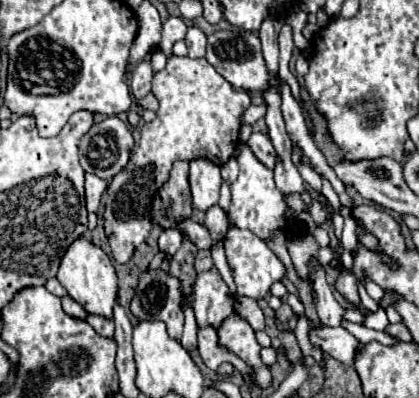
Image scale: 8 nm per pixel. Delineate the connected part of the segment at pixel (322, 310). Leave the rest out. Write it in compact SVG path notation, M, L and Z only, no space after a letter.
M317 260L311 262L311 278L315 280L315 292L317 292L317 314L323 326L339 326L343 320L343 308L333 298L331 288L325 282L323 268L317 268Z

